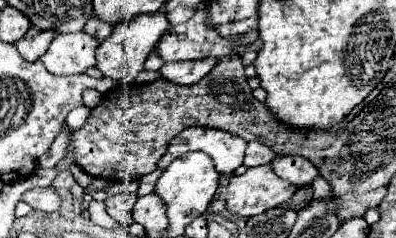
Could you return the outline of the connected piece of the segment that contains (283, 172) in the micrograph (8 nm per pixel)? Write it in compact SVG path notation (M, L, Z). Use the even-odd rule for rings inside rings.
M277 155L277 159L273 159L271 167L281 179L293 183L295 187L307 187L319 175L319 171L317 171L317 167L313 167L313 163L309 163L303 157L297 157L297 155Z

